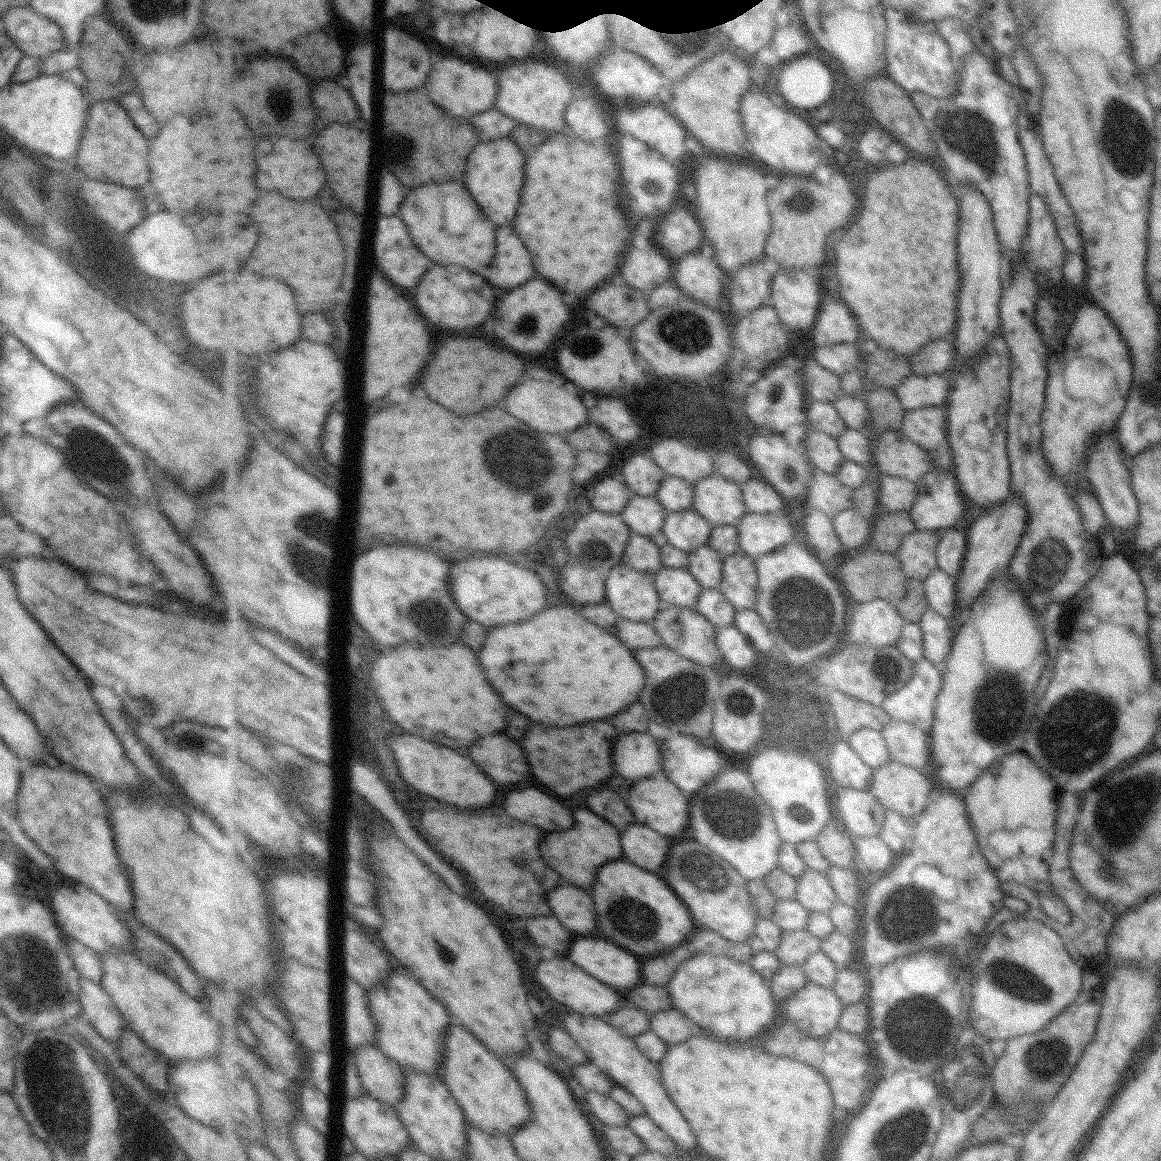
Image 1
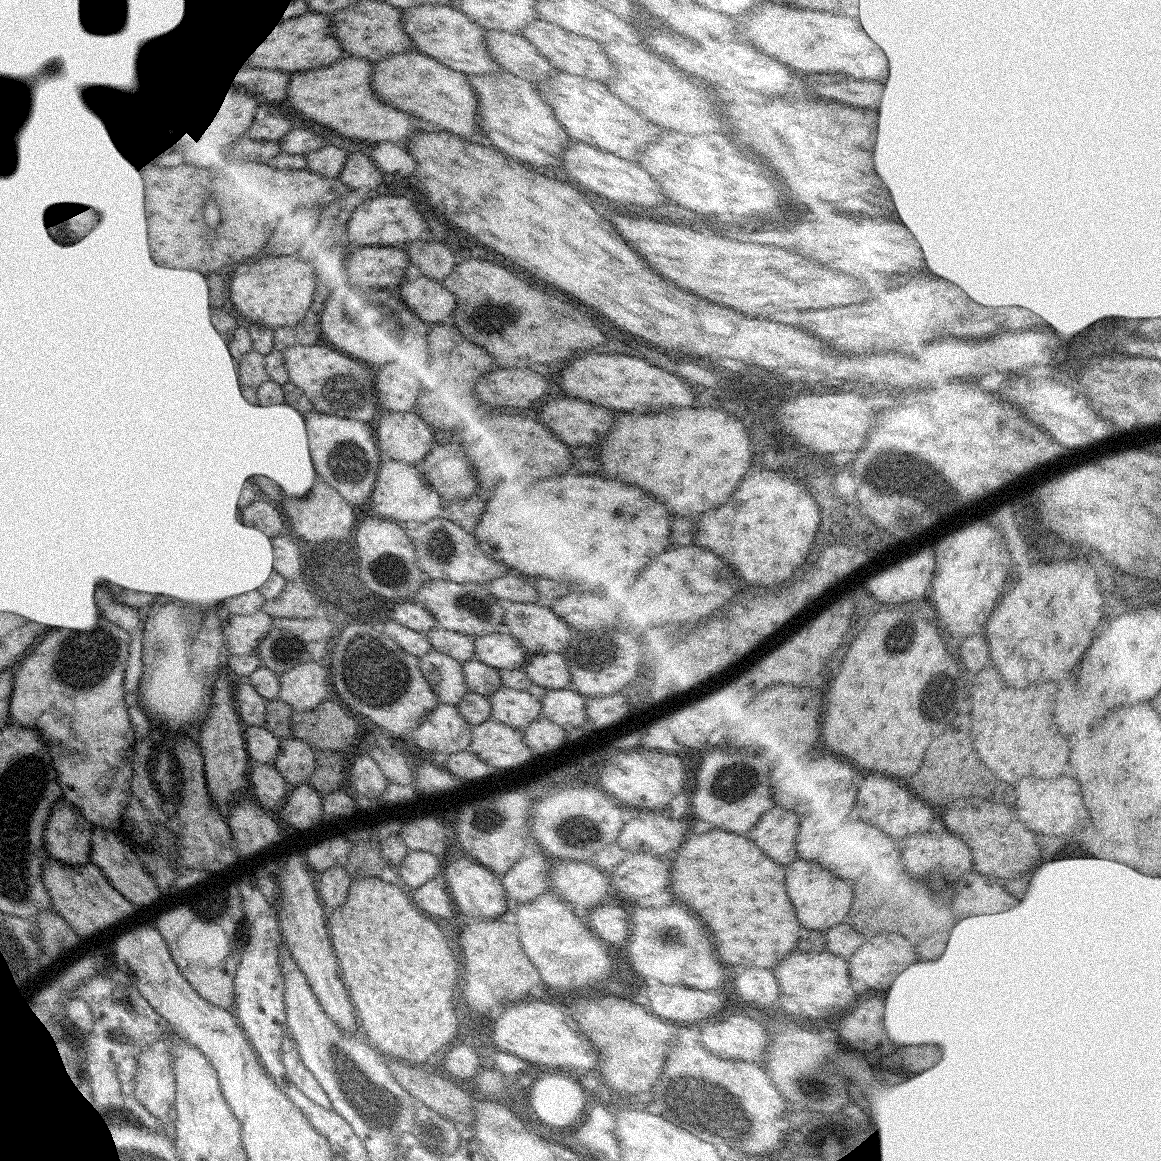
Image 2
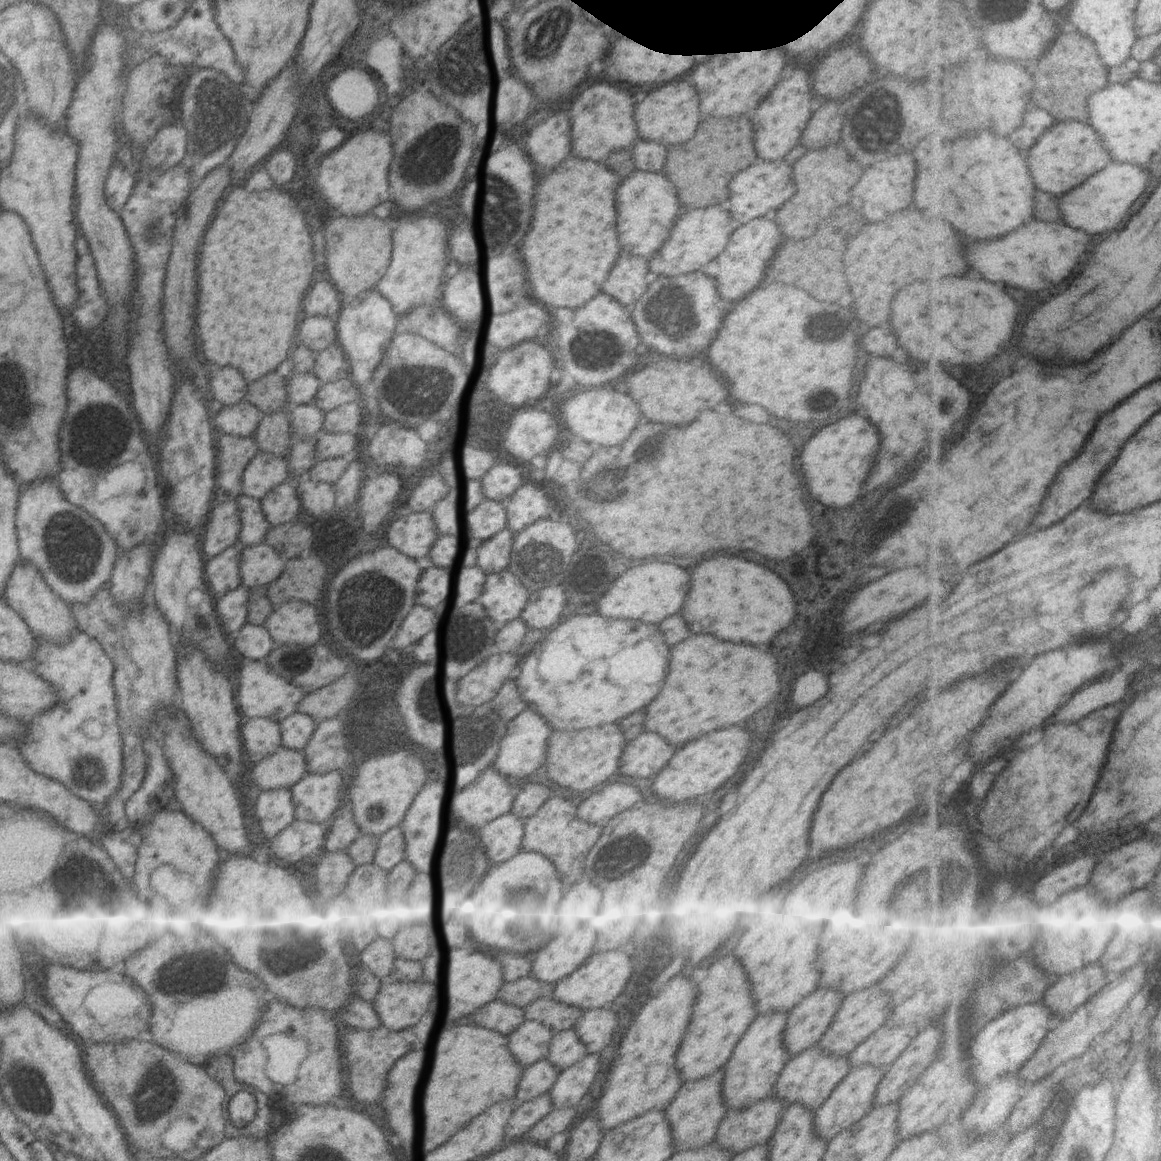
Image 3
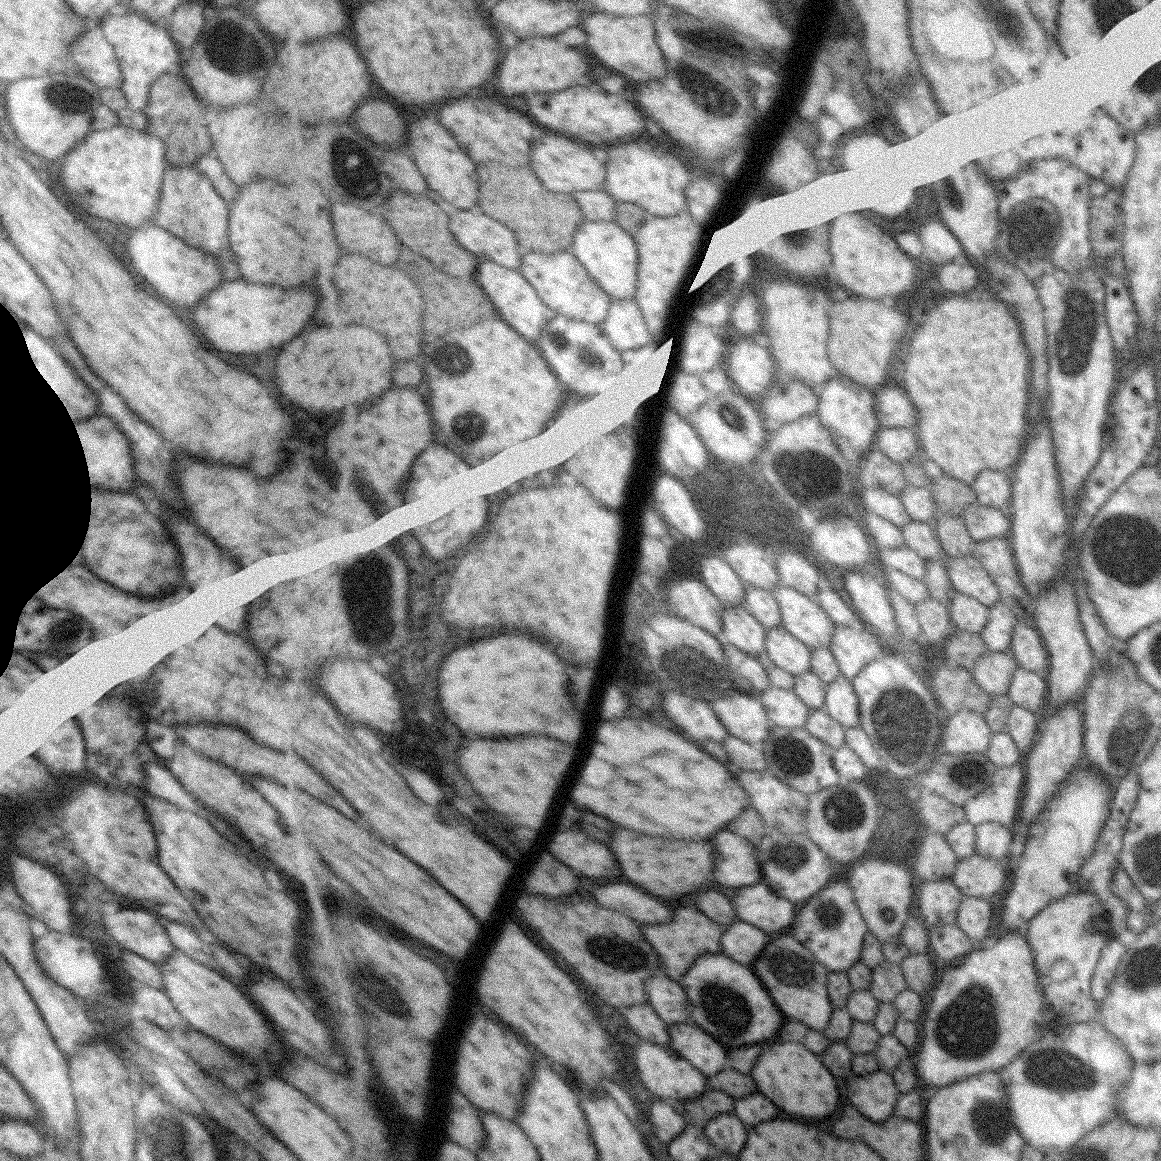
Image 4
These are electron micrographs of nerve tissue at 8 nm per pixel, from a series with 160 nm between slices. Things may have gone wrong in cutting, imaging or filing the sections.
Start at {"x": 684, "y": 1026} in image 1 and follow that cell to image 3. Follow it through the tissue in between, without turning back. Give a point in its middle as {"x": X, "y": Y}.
{"x": 497, "y": 1016}

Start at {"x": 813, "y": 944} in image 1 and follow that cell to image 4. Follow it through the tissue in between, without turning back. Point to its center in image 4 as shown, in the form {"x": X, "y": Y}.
{"x": 862, "y": 1038}

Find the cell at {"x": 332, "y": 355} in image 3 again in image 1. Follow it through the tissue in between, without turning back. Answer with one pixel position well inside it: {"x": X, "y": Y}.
{"x": 821, "y": 386}

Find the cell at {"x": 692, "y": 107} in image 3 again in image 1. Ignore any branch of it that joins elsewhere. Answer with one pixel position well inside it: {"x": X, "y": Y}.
{"x": 461, "y": 89}

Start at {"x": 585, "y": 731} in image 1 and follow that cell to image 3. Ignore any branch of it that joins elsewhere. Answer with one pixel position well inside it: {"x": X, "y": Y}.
{"x": 576, "y": 760}

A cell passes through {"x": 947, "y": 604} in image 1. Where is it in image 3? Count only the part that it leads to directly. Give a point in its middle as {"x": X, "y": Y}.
{"x": 222, "y": 573}

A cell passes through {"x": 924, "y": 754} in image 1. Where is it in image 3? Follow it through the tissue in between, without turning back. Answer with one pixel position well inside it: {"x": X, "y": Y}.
{"x": 261, "y": 737}

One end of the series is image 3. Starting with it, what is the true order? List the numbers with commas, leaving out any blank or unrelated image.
3, 4, 2, 1

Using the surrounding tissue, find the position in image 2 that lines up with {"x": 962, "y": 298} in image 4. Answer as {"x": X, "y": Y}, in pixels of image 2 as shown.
{"x": 440, "y": 1040}

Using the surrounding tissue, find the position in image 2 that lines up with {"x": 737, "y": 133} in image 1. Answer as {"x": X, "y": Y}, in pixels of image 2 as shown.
{"x": 601, "y": 1033}

